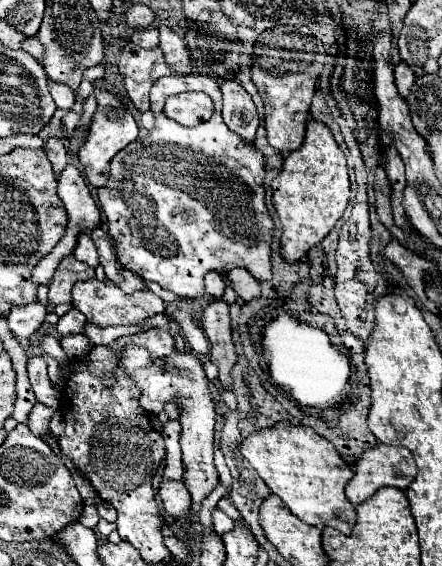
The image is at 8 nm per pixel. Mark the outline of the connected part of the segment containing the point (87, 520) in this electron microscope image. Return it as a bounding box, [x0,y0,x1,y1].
[79,506,99,528]

